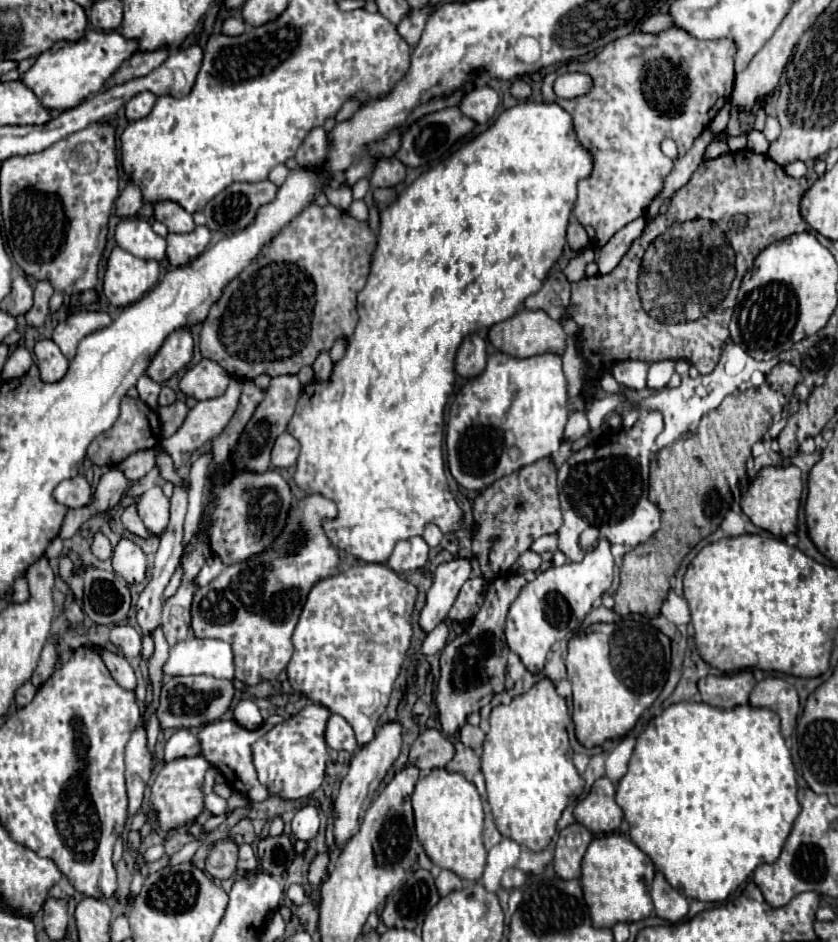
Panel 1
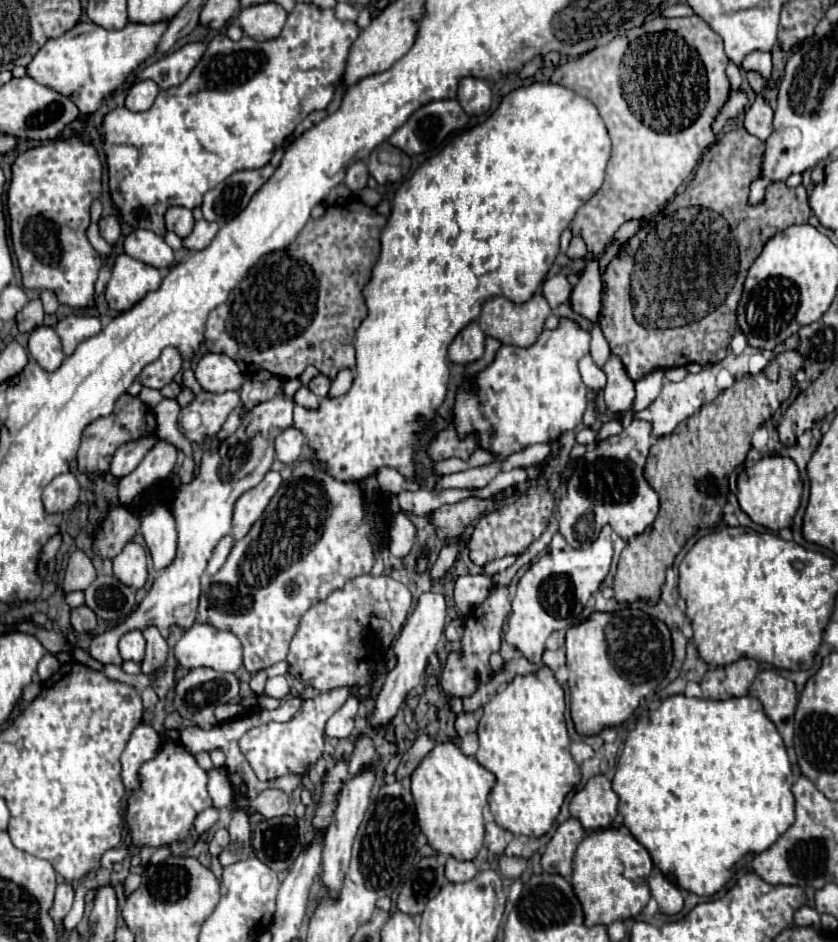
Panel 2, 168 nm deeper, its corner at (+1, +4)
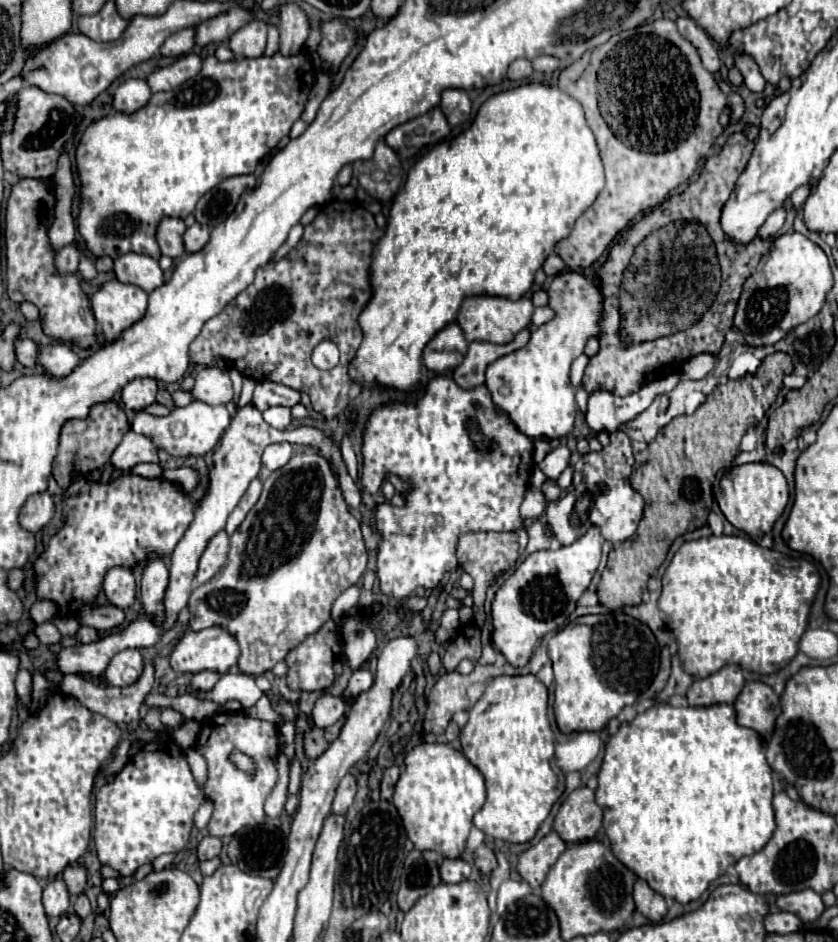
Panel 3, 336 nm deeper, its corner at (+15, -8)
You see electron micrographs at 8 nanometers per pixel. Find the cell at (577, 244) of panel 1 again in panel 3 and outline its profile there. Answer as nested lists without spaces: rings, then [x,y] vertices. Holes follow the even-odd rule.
[[[550,254],[550,256],[546,258],[546,262],[544,262],[542,268],[544,268],[546,276],[556,276],[556,274],[560,274],[566,266],[564,266],[564,262],[560,260],[558,254]]]

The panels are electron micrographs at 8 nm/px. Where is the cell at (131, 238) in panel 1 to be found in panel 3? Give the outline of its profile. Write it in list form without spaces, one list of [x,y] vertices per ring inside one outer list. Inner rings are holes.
[[[124,254],[114,260],[114,274],[122,284],[134,284],[146,294],[164,284],[164,272],[154,258],[144,254]]]

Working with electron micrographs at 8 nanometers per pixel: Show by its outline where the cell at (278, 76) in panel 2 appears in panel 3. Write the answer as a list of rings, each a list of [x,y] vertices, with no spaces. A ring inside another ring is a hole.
[[[300,52],[296,56],[260,56],[254,60],[234,60],[234,62],[220,62],[216,56],[208,56],[204,60],[204,66],[200,70],[200,74],[188,82],[184,82],[182,86],[170,90],[170,92],[156,92],[150,102],[140,108],[138,112],[132,114],[124,114],[124,112],[114,112],[110,116],[100,118],[98,122],[90,124],[86,128],[86,132],[80,138],[80,144],[76,148],[76,166],[78,166],[78,176],[80,176],[80,214],[78,214],[78,232],[86,244],[86,248],[90,250],[90,254],[94,258],[100,256],[110,256],[112,260],[116,260],[122,254],[128,252],[136,252],[136,254],[146,254],[152,256],[154,260],[160,260],[160,248],[156,242],[156,228],[160,224],[160,220],[164,216],[174,216],[174,218],[186,218],[188,214],[194,212],[196,202],[200,200],[202,194],[206,194],[208,190],[212,190],[214,186],[218,186],[222,180],[230,178],[230,176],[238,176],[238,174],[252,174],[258,166],[258,162],[284,138],[288,136],[288,130],[292,126],[292,122],[296,122],[306,106],[308,100],[308,92],[314,84],[314,66],[310,62],[310,58]]]

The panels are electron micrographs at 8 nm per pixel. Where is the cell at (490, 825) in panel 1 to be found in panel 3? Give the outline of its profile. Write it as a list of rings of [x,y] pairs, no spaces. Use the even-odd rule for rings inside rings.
[[[480,848],[480,850],[476,850],[476,852],[474,852],[474,864],[478,866],[478,870],[480,870],[482,874],[490,874],[490,872],[498,866],[496,856],[494,856],[494,852],[492,852],[490,848]]]

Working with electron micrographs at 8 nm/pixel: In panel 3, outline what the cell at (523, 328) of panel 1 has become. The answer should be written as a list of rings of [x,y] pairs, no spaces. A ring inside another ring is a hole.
[[[468,296],[460,304],[456,322],[464,330],[468,342],[480,340],[480,342],[492,342],[492,344],[506,344],[516,336],[516,332],[520,332],[530,324],[532,312],[534,312],[534,306],[528,296],[522,296],[520,300],[508,300],[500,296]]]

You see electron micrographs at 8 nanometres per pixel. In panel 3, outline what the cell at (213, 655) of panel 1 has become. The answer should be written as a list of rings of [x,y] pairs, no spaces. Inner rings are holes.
[[[212,626],[204,630],[190,630],[176,644],[170,664],[178,672],[202,672],[212,670],[226,674],[236,666],[240,656],[240,646],[234,634],[224,628]]]

